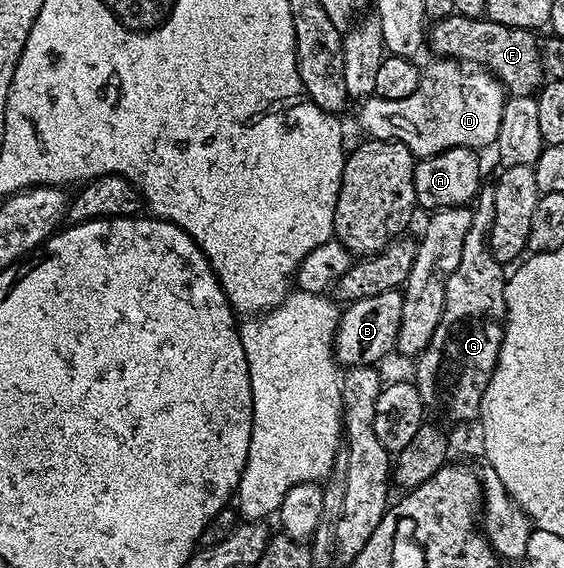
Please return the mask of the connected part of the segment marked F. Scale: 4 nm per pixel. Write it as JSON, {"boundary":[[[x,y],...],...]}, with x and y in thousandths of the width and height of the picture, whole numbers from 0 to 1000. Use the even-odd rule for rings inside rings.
{"boundary":[[[785,30],[762,51],[762,86],[775,102],[794,102],[867,127],[911,171],[941,171],[966,148],[968,127],[957,95],[959,74],[941,51],[906,51],[858,30]]]}

